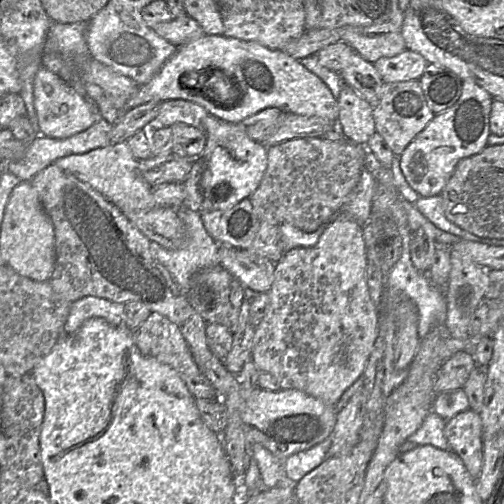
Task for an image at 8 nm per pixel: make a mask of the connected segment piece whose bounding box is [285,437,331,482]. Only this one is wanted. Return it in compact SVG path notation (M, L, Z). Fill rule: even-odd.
M331 437L313 447L292 454L286 460L286 476L292 481L299 481L307 473L318 467L325 459L331 446Z

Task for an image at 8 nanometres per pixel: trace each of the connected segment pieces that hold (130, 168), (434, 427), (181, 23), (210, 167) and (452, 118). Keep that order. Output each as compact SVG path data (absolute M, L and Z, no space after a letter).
M126 142L97 148L84 154L69 155L54 162L62 170L73 174L104 195L122 212L149 210L158 206L152 194L152 185L141 176L136 159Z
M430 412L424 419L419 429L409 436L401 445L399 452L404 453L419 445L431 445L441 450L450 450L444 435L446 420L439 414Z
M188 15L158 23L152 30L176 47L180 47L205 34L199 23Z
M209 114L203 125L206 147L194 159L192 169L183 181L186 197L181 206L196 212L226 210L249 198L257 189L267 169L268 149L251 139L240 123L229 123Z
M463 79L459 100L448 110L436 114L429 124L412 140L400 157L400 167L409 186L421 197L440 195L452 176L457 163L481 152L488 145L490 112L493 97L471 79Z

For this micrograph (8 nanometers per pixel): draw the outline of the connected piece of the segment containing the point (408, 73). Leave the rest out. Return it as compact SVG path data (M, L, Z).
M409 49L374 62L375 69L384 83L419 80L427 65L428 62L423 56Z

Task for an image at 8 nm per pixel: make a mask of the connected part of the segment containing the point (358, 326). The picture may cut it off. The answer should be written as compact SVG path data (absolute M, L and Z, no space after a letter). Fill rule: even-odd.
M335 220L314 247L286 252L276 263L265 315L255 327L252 360L258 370L272 374L282 389L300 390L336 407L342 394L363 375L379 336L379 312L370 296L366 267L363 227L354 220Z

